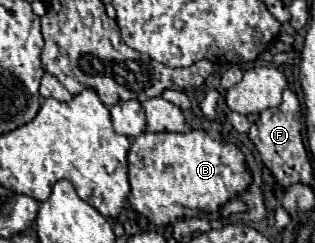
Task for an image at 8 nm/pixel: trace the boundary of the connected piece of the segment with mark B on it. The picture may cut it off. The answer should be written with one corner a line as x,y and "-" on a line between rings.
193,130
187,134
171,134
171,132
143,132
139,138
133,138
129,148
129,206
145,216
155,226
173,224
179,218
193,218
203,214
213,214
221,208
231,196
245,190
251,182
245,172
245,158
233,144
217,142
203,130

